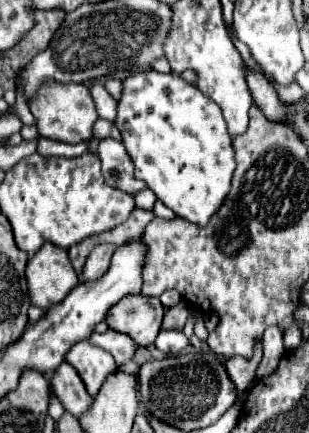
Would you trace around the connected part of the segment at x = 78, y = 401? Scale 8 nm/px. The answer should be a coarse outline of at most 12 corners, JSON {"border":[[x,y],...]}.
{"border":[[62,363],[54,371],[54,395],[68,413],[88,411],[88,395],[80,375]]}

